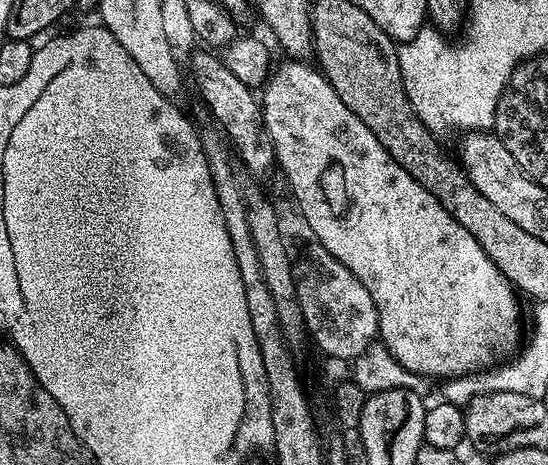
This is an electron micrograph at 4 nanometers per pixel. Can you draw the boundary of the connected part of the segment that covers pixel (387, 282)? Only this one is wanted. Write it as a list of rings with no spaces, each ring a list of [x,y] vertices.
[[[284,60],[277,70],[275,67],[262,87],[262,109],[267,141],[276,152],[279,169],[284,169],[284,174],[288,177],[289,184],[292,185],[292,194],[296,197],[297,204],[300,205],[300,214],[304,217],[305,224],[312,229],[313,236],[311,237],[317,243],[325,246],[369,290],[377,308],[379,341],[403,368],[428,380],[431,380],[430,378],[449,380],[459,375],[471,375],[473,372],[491,367],[494,362],[492,357],[495,356],[496,350],[503,348],[504,341],[508,338],[508,330],[514,329],[516,321],[520,318],[520,306],[516,303],[517,291],[495,266],[494,260],[483,250],[479,240],[466,228],[460,226],[458,220],[418,180],[412,178],[406,168],[400,167],[388,155],[386,148],[382,148],[382,144],[378,144],[374,132],[370,132],[370,128],[366,128],[366,124],[362,124],[362,120],[358,120],[358,116],[354,116],[354,112],[350,112],[350,108],[346,108],[346,104],[342,104],[338,92],[334,92],[334,88],[328,83],[328,79],[324,77],[323,73],[315,65],[312,65],[313,67],[308,65],[312,64],[304,60]]]

